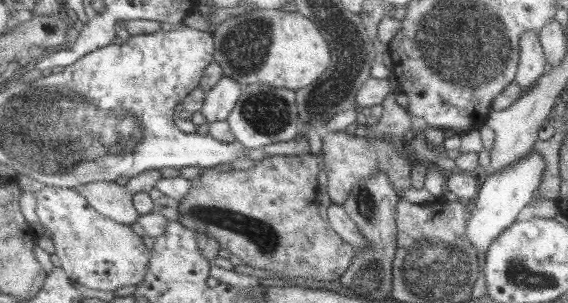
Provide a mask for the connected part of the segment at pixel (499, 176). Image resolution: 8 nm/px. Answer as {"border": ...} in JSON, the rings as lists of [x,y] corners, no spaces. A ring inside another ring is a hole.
{"border":[[[532,149],[532,154],[519,163],[500,172],[490,172],[490,177],[484,181],[477,197],[470,203],[471,216],[467,222],[466,234],[476,252],[482,256],[488,252],[489,246],[517,221],[520,211],[531,203],[533,194],[538,191],[545,168],[545,160],[538,153]]]}

